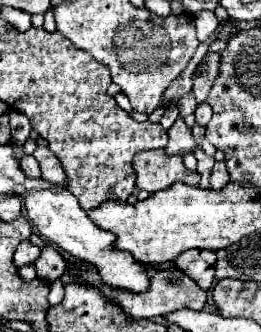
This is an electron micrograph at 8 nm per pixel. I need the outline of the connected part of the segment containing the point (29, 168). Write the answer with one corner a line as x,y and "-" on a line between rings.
23,156
19,162
21,162
21,168
23,168
23,172
25,172
27,176
31,176
31,178
39,178
39,176
41,176
39,162
37,162
33,156

